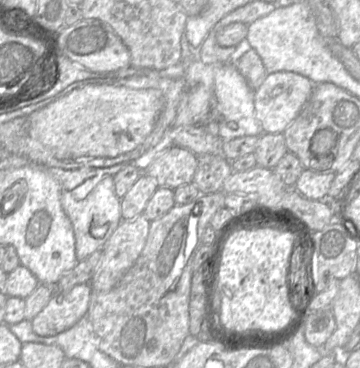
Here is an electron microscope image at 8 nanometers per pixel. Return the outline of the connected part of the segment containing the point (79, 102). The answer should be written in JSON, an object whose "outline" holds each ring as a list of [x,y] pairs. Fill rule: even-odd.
{"outline":[[[88,84],[71,91],[28,116],[28,134],[51,149],[77,157],[116,157],[140,146],[152,132],[162,111],[163,96],[158,89],[135,89],[121,85]]]}

